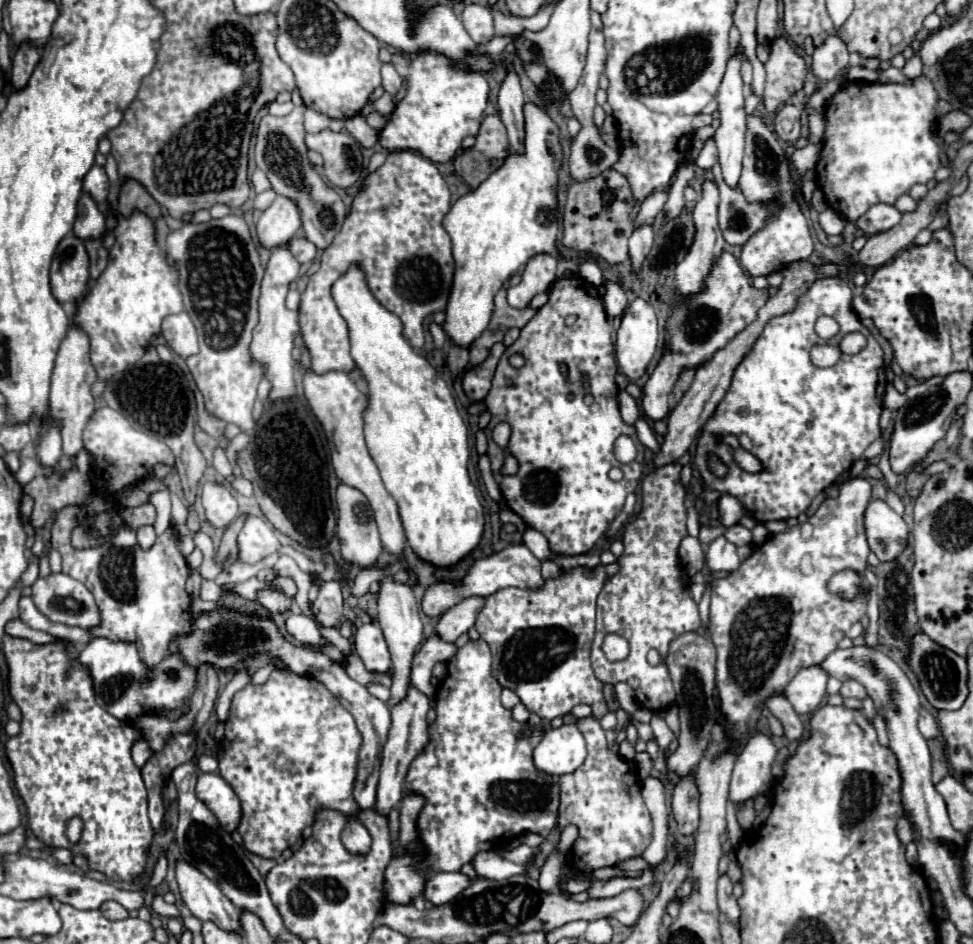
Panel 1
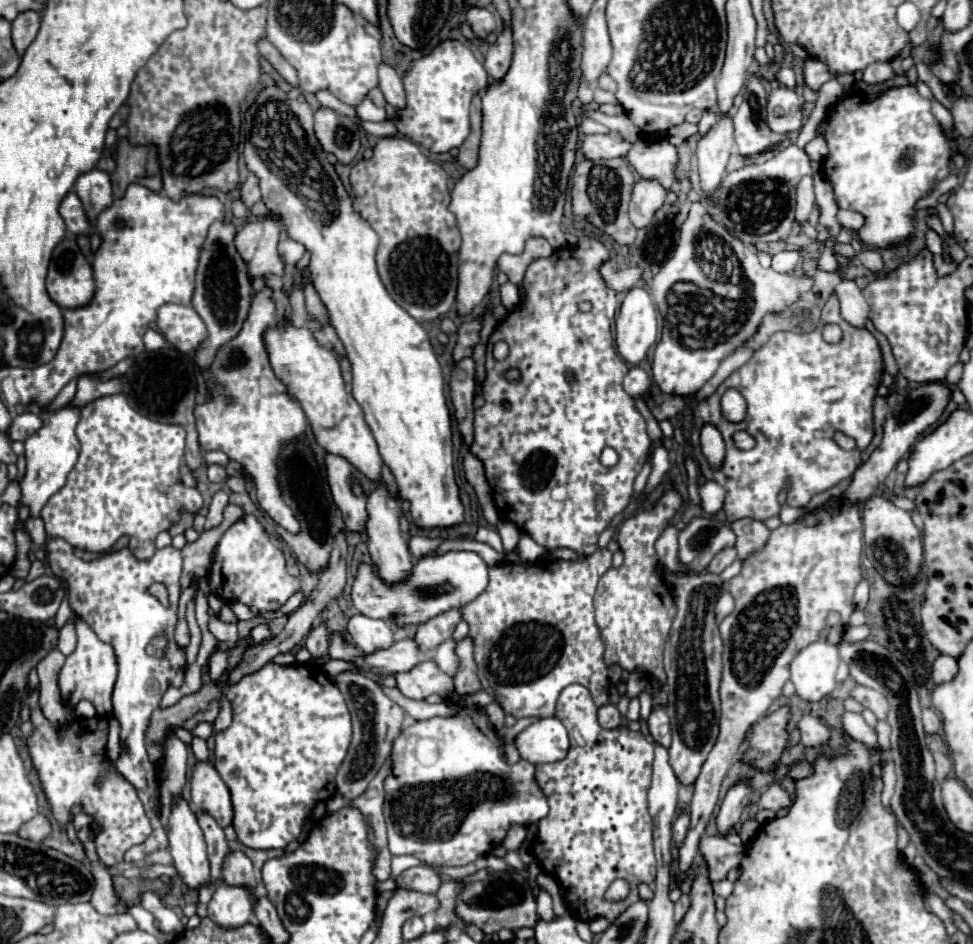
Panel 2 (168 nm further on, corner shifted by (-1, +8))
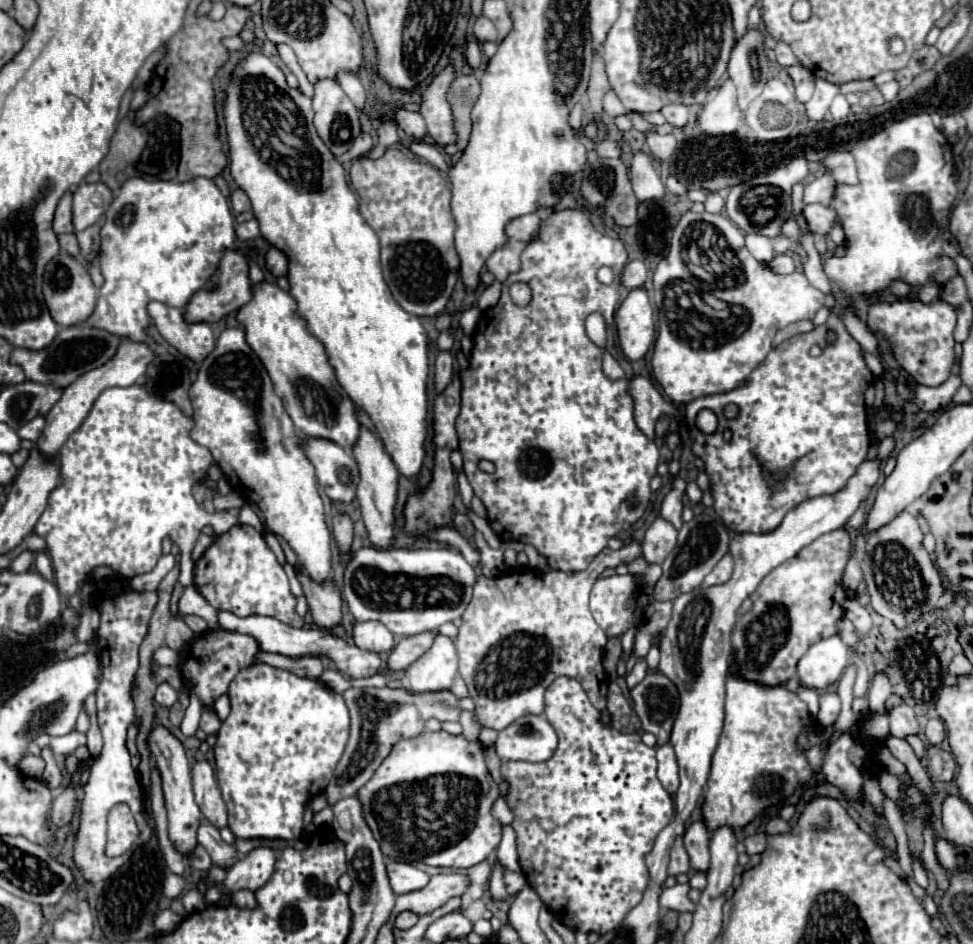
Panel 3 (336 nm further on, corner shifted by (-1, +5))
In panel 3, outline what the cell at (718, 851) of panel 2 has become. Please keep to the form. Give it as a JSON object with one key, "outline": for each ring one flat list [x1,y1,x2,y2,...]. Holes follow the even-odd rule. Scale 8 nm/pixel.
{"outline":[[695,821,685,829,683,843,691,861,691,867,697,871,709,869,709,833,703,825,703,821]]}

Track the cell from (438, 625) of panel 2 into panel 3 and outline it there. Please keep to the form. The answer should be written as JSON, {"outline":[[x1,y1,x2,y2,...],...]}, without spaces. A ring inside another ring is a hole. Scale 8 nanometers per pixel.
{"outline":[[419,633,413,637,403,637,387,657,387,669,405,671,413,661,417,661,431,647,433,639,435,633]]}

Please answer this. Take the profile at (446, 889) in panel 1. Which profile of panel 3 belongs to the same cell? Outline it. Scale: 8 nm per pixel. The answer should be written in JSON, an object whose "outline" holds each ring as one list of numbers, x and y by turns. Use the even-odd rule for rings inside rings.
{"outline":[[393,859,387,861,387,875,395,895,417,891,429,883,429,875,425,871,413,867,411,863,393,861]]}

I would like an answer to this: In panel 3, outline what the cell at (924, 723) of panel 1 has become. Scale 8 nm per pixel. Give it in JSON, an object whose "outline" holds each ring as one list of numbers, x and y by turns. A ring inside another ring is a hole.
{"outline":[[929,719,927,727,925,727,925,735,931,745,939,747,945,739,945,723,941,719]]}

